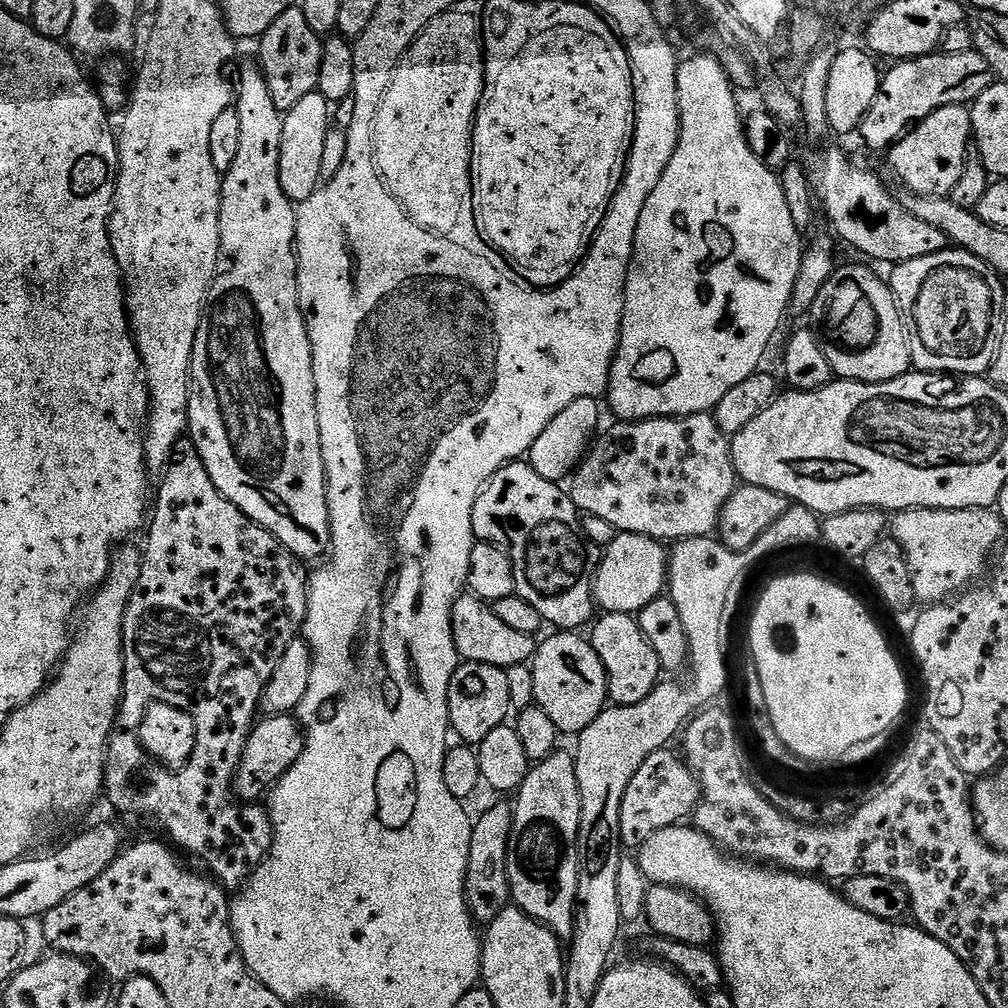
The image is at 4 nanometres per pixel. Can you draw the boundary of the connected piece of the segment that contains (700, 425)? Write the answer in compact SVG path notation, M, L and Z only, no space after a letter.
M699 412L693 416L653 416L650 420L629 420L616 422L613 425L613 428L606 429L607 427L605 427L595 437L594 443L589 447L584 459L580 461L579 468L571 477L570 495L581 513L603 518L605 522L610 522L610 526L616 528L617 533L642 534L661 542L693 540L696 536L711 537L717 531L724 503L731 498L738 487L738 477L732 465L732 446L729 437L725 436L724 431L718 426L715 415Z

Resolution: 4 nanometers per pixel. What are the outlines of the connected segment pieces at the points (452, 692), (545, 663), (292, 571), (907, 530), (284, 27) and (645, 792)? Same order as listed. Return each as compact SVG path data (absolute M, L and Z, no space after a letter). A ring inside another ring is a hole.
M471 662L461 663L456 669L448 691L448 723L451 731L464 739L461 741L479 746L490 730L509 719L511 708L510 682L505 669Z
M560 630L549 640L540 640L536 655L530 661L534 674L535 707L546 710L557 733L579 734L598 718L609 703L608 675L602 666L602 658L587 639L572 630Z
M181 438L175 444L164 474L164 481L160 484L160 493L157 494L156 500L154 496L156 513L153 516L151 513L150 523L147 525L147 528L149 527L148 545L143 545L142 548L138 582L134 586L132 597L129 598L124 611L124 684L132 684L132 688L144 688L148 696L164 696L164 700L172 700L173 706L184 704L184 708L192 708L192 716L196 716L196 724L200 724L200 744L204 744L204 748L196 748L196 760L192 760L192 768L188 768L188 772L180 772L180 776L168 776L168 788L172 788L176 796L164 796L164 812L160 812L160 816L164 816L164 825L159 828L159 831L163 835L168 835L167 839L181 853L189 852L194 859L201 860L205 864L203 867L211 873L217 884L228 890L239 890L248 881L252 871L268 857L268 851L272 848L272 820L268 816L267 807L244 806L248 808L239 808L232 801L234 781L240 760L244 757L244 747L252 732L252 725L258 719L258 709L260 699L264 696L264 688L272 681L272 675L280 664L282 654L286 652L290 642L297 639L298 633L304 627L304 619L308 613L309 573L299 556L293 556L290 549L282 546L278 538L274 538L274 534L270 534L265 528L258 526L258 522L242 514L242 510L238 510L234 502L224 497L218 490L218 486L214 486L210 474L206 474L206 466L196 452L191 439Z
M907 508L905 512L895 513L890 520L890 536L898 542L898 546L904 552L908 569L912 571L912 585L916 600L939 602L969 587L977 579L975 576L980 571L981 573L985 571L994 549L1001 543L1000 527L1002 521L999 515L987 508L963 508L962 510Z
M297 6L286 10L274 21L274 26L259 37L260 60L258 67L264 73L266 86L270 90L270 98L274 98L274 106L280 113L291 110L306 94L318 89L318 70L322 70L322 50L324 40L306 23L303 7Z
M671 747L659 748L642 766L638 774L630 778L626 794L622 794L620 807L620 843L625 849L636 850L658 830L677 827L693 815L700 800L700 783L690 769L683 755L672 753Z

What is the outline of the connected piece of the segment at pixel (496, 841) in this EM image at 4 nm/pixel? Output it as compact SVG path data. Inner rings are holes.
M507 802L496 804L492 810L482 814L472 826L470 838L470 862L466 870L464 897L473 920L487 926L504 908L509 907L512 891L508 885L508 843L512 829L513 805Z

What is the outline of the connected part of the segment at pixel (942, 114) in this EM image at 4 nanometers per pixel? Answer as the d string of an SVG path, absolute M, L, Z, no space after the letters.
M951 104L934 110L925 120L919 121L911 130L887 149L888 164L892 172L916 196L948 196L966 162L972 140L972 114L963 104Z

